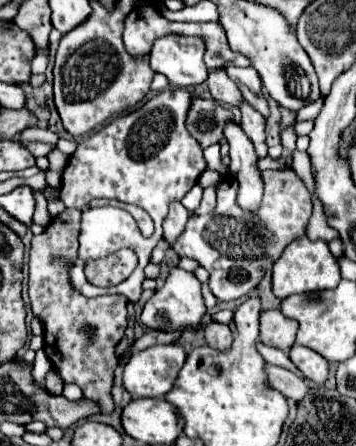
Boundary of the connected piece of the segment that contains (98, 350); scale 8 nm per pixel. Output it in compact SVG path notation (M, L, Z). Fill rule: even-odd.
M66 210L56 216L40 236L32 238L30 248L30 302L34 314L46 326L46 354L56 366L64 382L74 382L82 388L84 396L98 402L102 414L114 410L110 400L110 388L114 380L114 368L118 358L114 356L116 344L122 340L126 330L126 296L96 296L86 298L70 284L66 264L78 258L78 228L80 228L80 210ZM58 254L66 254L62 260Z

